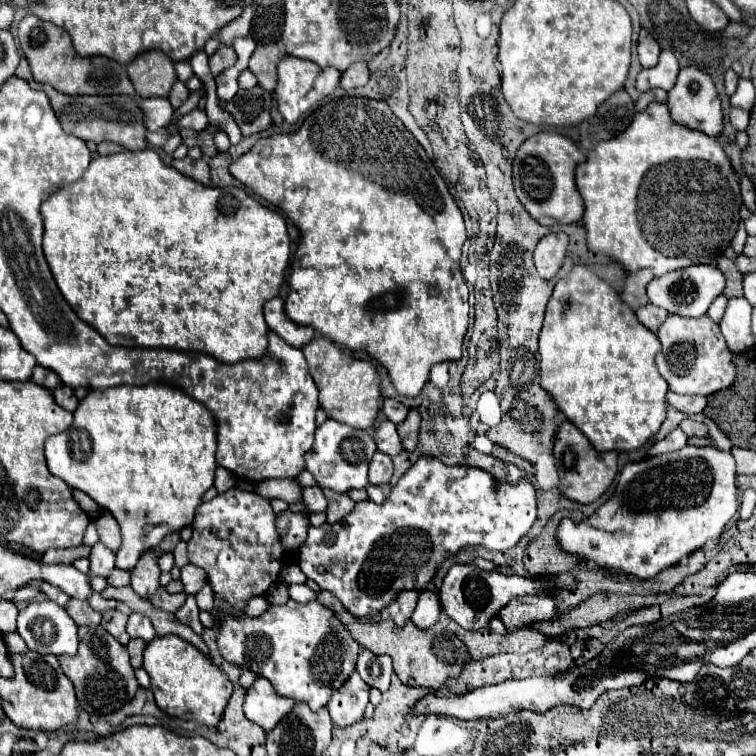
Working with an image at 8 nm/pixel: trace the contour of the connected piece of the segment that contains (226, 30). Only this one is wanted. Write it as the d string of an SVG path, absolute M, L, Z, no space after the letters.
M254 5L244 7L242 15L236 17L234 21L226 23L220 31L218 31L218 39L226 45L232 45L234 37L246 37L250 33L250 17L254 15Z

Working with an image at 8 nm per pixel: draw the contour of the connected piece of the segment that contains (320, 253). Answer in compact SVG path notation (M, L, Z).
M342 97L328 101L326 105L318 107L298 131L290 135L272 135L266 139L260 139L248 153L244 153L240 159L236 159L230 165L230 173L244 183L248 189L264 197L268 203L280 207L292 223L300 231L298 251L294 255L294 263L288 275L290 293L286 297L286 315L294 319L298 325L314 327L324 337L332 339L334 343L340 343L342 347L348 347L354 353L366 353L374 357L378 363L382 363L388 369L388 375L396 387L396 391L404 397L416 397L424 383L428 381L430 367L444 361L458 361L462 357L462 343L468 329L468 287L464 283L462 271L460 271L460 255L462 245L466 241L466 227L462 213L454 201L454 197L448 191L446 181L426 155L424 147L414 139L414 135L404 127L404 123L392 113L392 109L384 101L366 99L366 97Z

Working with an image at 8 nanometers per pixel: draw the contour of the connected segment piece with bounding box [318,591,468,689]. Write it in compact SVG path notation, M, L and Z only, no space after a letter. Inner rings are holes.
M326 591L318 593L318 601L332 609L334 615L346 625L346 629L350 631L350 635L366 649L370 649L372 653L382 653L382 655L390 655L392 657L392 665L394 665L394 673L398 675L398 679L406 685L414 685L414 687L426 687L426 689L438 689L446 683L446 679L450 677L458 677L462 673L464 663L468 661L466 655L466 647L462 647L462 641L458 637L454 637L454 633L446 631L442 627L442 623L436 623L434 627L430 627L430 631L418 629L412 621L408 621L404 627L398 627L390 617L378 623L362 623L358 619L354 619L352 613L348 613L342 603Z

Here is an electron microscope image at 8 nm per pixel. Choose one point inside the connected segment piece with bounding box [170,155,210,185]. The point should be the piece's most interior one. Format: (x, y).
(198, 170)

